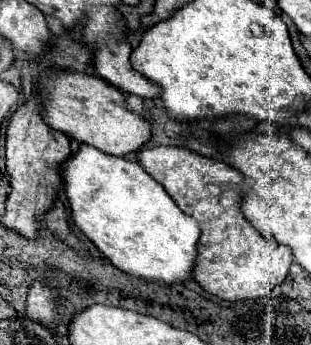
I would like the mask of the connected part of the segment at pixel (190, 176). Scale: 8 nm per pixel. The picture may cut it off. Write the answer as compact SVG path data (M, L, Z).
M152 147L138 153L140 165L168 191L176 205L194 215L202 235L198 241L198 261L194 267L194 279L204 291L226 299L258 299L266 297L272 287L284 283L292 265L292 251L286 245L266 239L242 213L244 177L228 163L198 155L184 147Z

